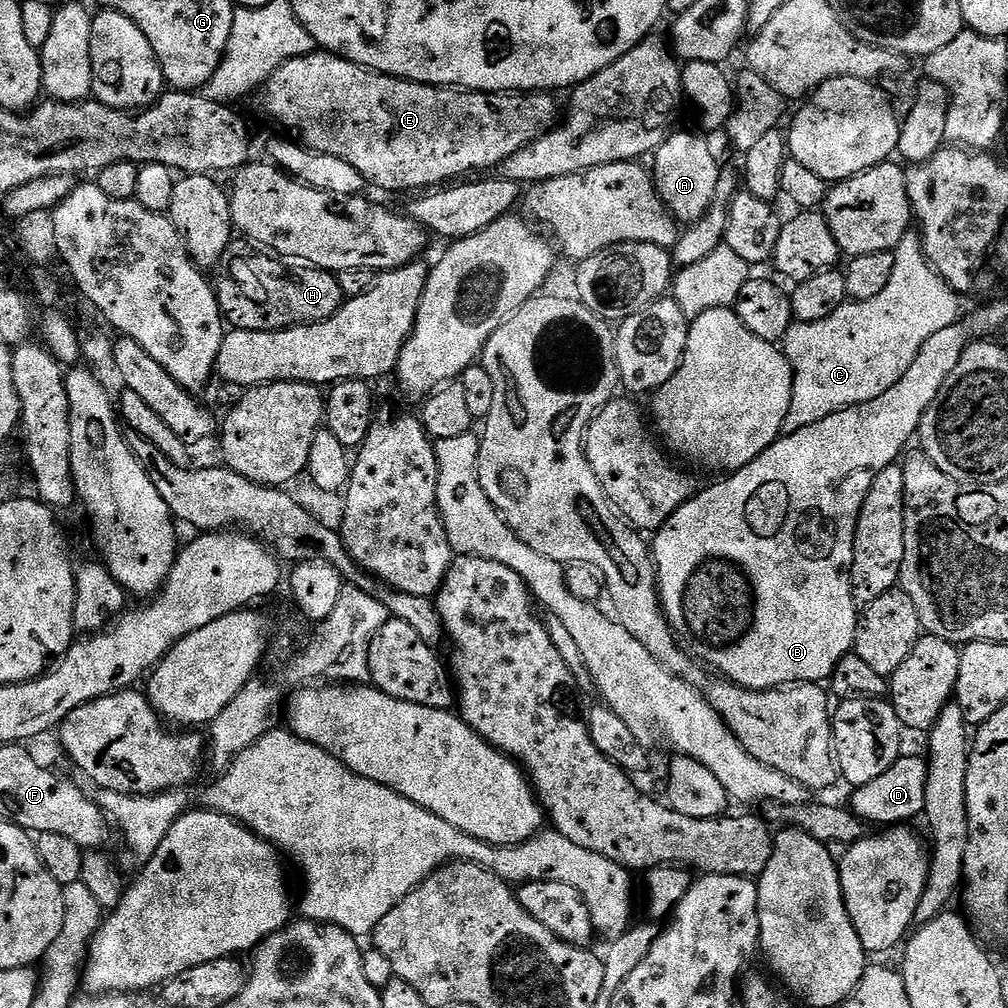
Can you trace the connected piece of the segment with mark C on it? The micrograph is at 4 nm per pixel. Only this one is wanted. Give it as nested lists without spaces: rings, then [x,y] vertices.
[[[909,230],[894,251],[894,274],[882,294],[846,302],[834,310],[830,318],[809,324],[794,322],[788,327],[782,341],[782,351],[792,367],[793,401],[790,402],[789,413],[782,424],[783,435],[789,436],[806,426],[814,426],[814,422],[822,422],[822,418],[830,418],[830,414],[838,414],[850,406],[882,398],[882,394],[886,394],[886,390],[894,387],[902,374],[910,370],[926,338],[938,334],[938,330],[946,330],[946,326],[954,326],[962,319],[961,293],[955,292],[928,263],[924,256],[924,241],[920,236]]]

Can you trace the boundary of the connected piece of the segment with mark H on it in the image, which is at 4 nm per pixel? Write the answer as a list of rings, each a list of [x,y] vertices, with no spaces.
[[[244,238],[233,239],[220,259],[219,267],[221,269],[288,267],[288,273],[284,276],[285,284],[280,288],[281,294],[284,295],[284,305],[281,308],[275,308],[272,304],[256,304],[252,308],[251,302],[244,300],[248,296],[246,289],[222,287],[219,289],[221,313],[233,329],[242,332],[275,332],[281,328],[294,328],[298,324],[321,324],[323,320],[335,316],[346,299],[337,273],[314,266],[314,262],[306,262],[306,258],[269,254]]]

